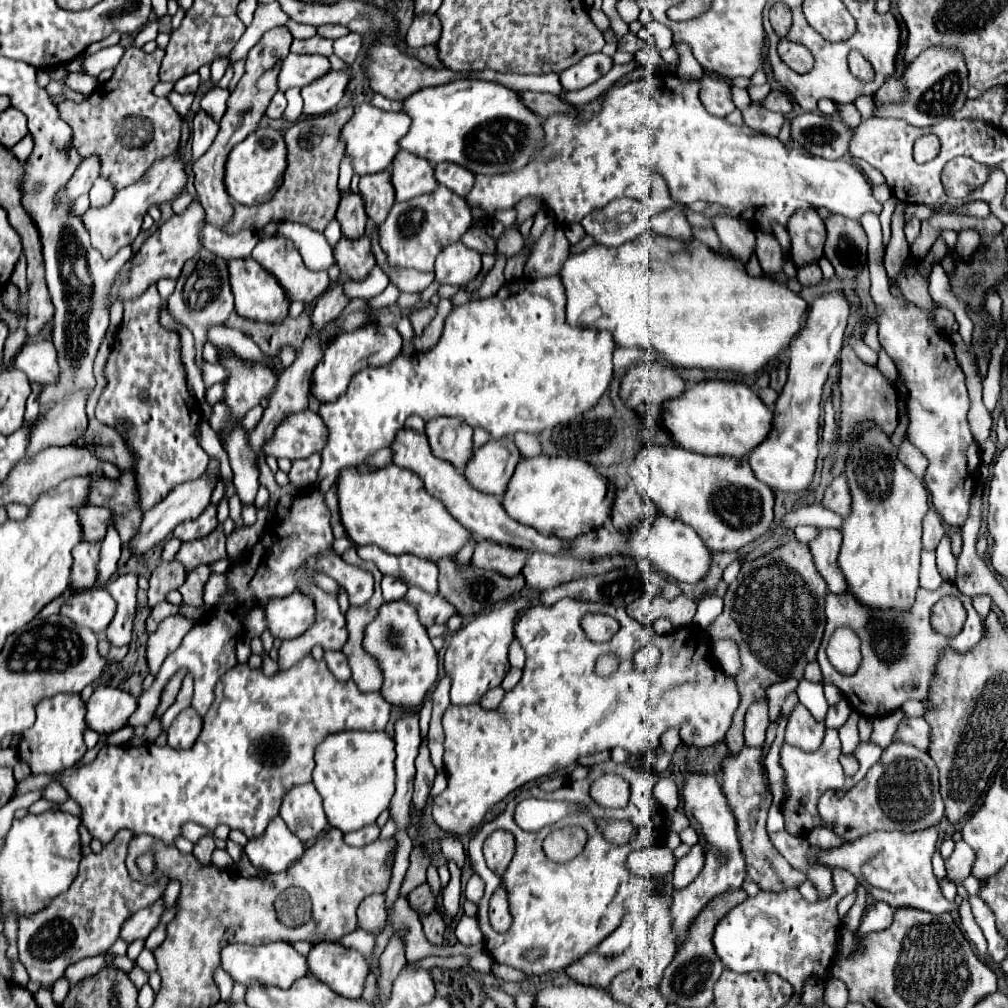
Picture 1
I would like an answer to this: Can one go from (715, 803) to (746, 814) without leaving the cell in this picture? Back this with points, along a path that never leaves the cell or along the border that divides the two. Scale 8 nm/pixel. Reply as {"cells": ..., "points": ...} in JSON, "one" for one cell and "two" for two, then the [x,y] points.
{"cells":"two","points":[[721,779],[722,790],[726,795],[727,801],[730,803],[738,823],[740,842],[743,846],[747,862],[747,877]]}

